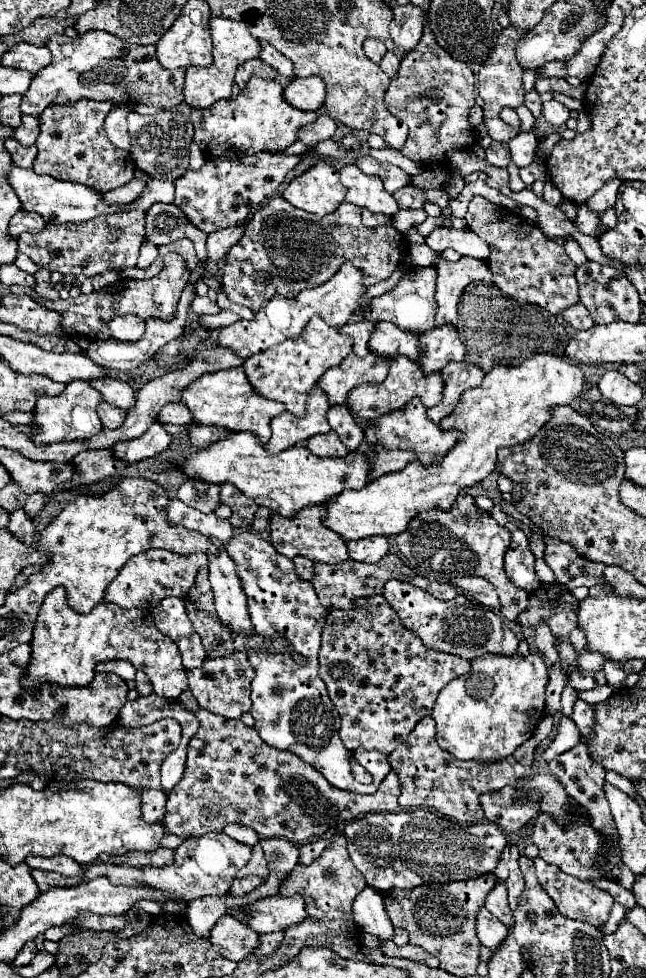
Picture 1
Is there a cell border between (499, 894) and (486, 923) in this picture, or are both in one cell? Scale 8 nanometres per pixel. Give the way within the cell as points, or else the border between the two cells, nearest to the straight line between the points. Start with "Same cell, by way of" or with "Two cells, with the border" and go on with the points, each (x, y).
Two cells, with the border (485, 906), (495, 917), (497, 917), (499, 921), (501, 921), (503, 925), (505, 925), (505, 927), (508, 930)

